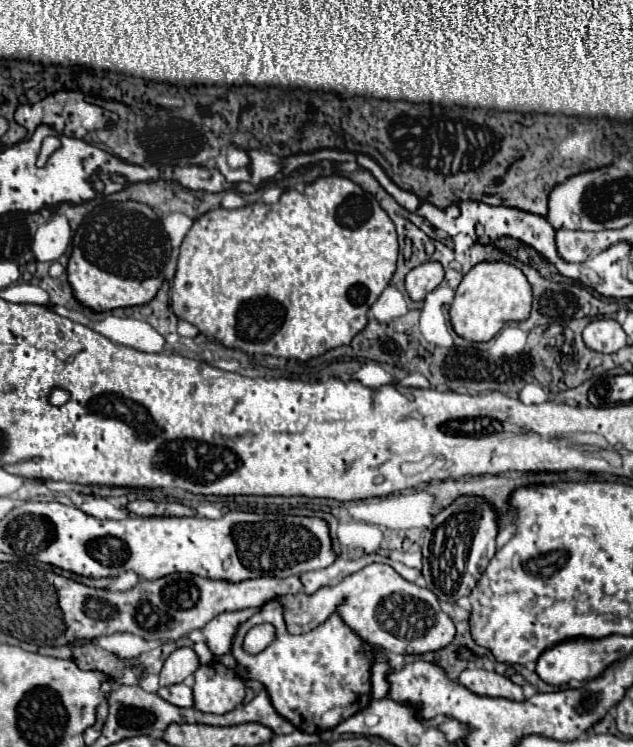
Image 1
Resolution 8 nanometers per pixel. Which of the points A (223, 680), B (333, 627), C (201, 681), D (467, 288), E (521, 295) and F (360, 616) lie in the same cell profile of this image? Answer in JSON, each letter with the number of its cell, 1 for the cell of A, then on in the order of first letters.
{"A":1,"B":2,"C":1,"D":3,"E":3,"F":4}

